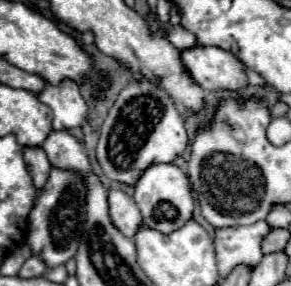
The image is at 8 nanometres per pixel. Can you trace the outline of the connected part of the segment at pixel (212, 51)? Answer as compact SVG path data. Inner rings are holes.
M187 47L181 51L181 63L191 79L205 91L241 89L247 85L243 63L219 47Z

